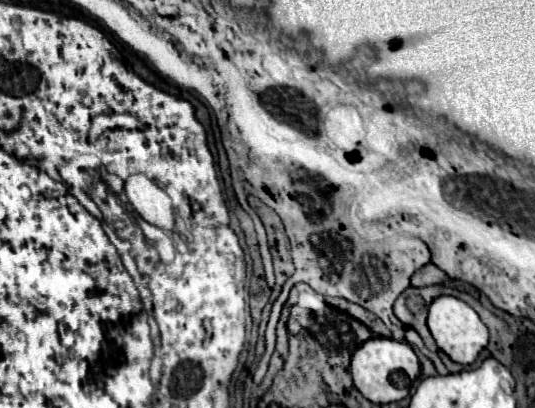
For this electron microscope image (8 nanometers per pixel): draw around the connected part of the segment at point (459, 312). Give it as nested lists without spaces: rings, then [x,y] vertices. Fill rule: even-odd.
[[[453,296],[435,298],[435,302],[431,304],[431,310],[429,310],[427,326],[433,334],[435,344],[439,346],[439,350],[443,350],[453,362],[459,362],[459,364],[473,364],[475,358],[479,356],[479,352],[489,342],[489,330],[481,322],[479,314],[469,304],[465,304],[463,300],[453,298]]]

